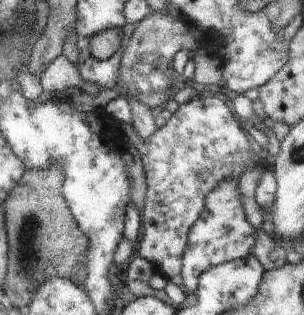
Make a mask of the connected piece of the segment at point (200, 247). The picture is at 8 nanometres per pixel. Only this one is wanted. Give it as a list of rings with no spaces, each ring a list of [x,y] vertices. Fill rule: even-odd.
[[[225,180],[207,196],[207,206],[202,217],[191,230],[190,245],[184,258],[183,278],[188,294],[197,294],[203,274],[217,265],[233,262],[253,252],[257,240],[256,229],[245,216],[238,182]]]

